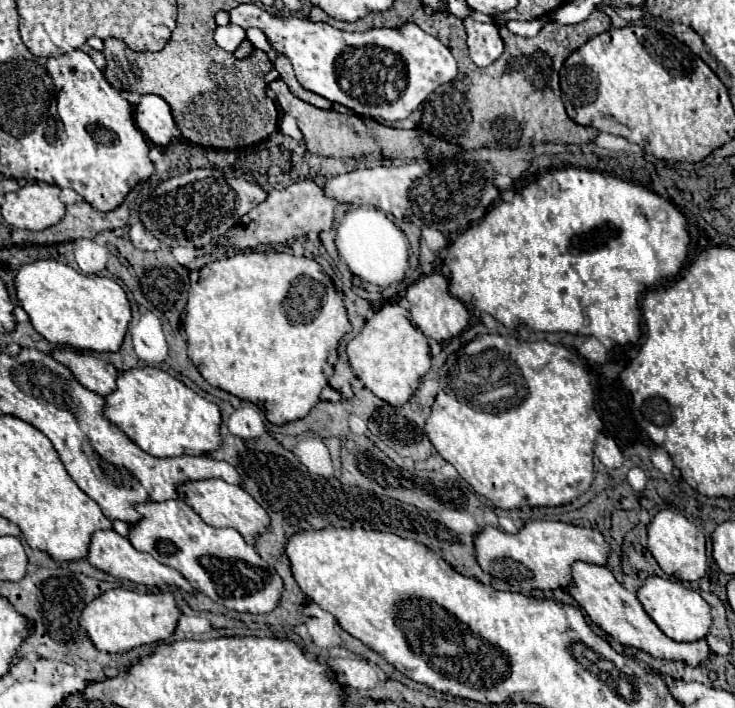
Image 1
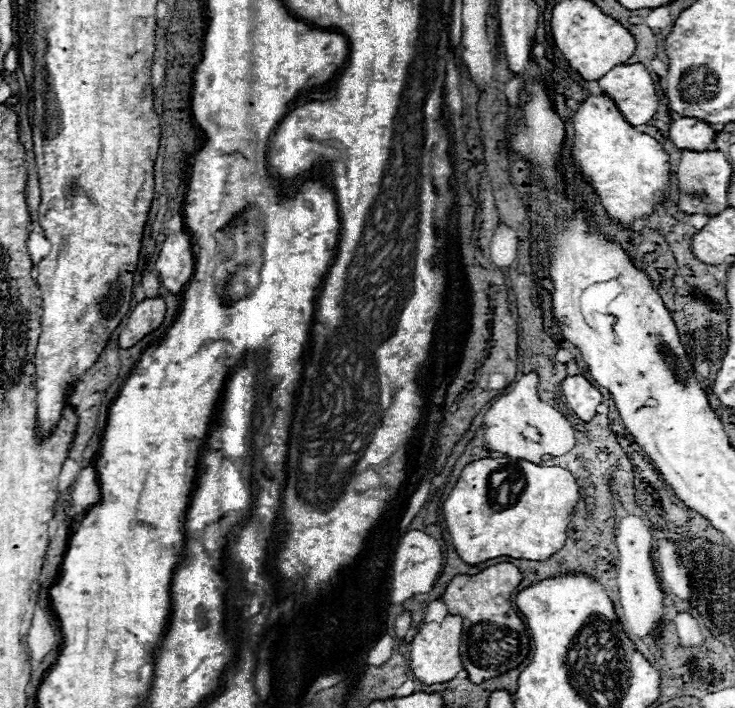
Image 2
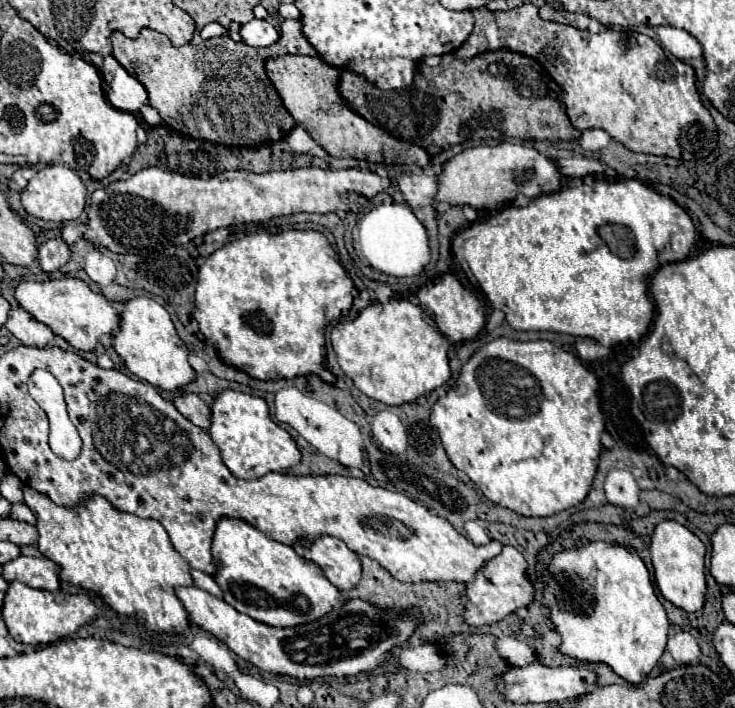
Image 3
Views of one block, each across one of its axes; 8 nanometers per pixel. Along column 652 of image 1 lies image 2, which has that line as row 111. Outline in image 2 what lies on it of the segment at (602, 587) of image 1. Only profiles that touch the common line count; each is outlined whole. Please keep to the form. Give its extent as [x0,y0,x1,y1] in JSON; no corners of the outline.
[598,64,658,126]

